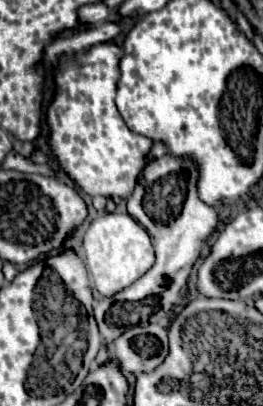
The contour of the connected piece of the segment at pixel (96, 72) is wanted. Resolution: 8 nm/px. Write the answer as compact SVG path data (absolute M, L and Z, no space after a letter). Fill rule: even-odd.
M106 42L96 44L76 58L60 58L54 72L58 90L48 108L52 130L50 146L66 174L90 196L128 198L138 180L138 172L148 164L152 140L134 134L116 110L116 84L120 78L118 60L122 48Z

